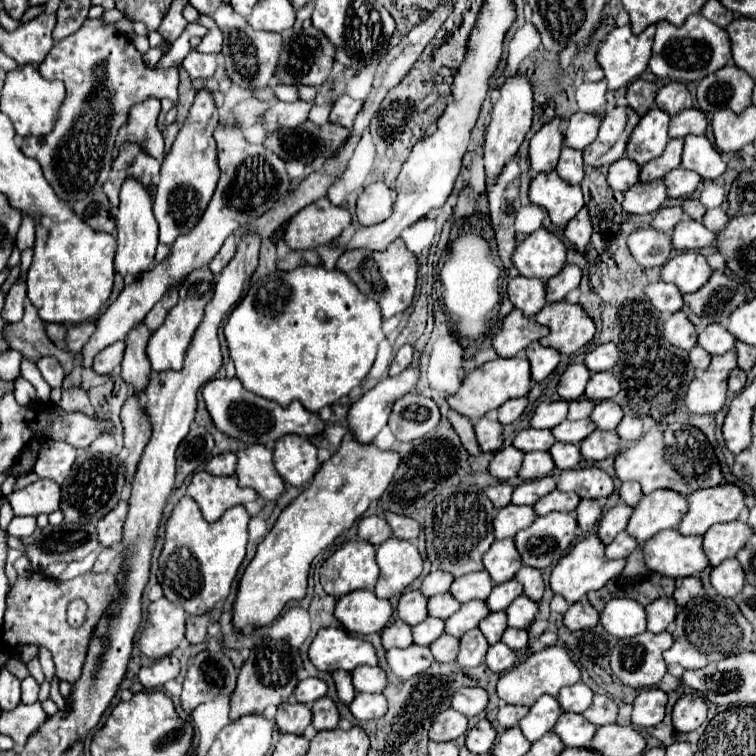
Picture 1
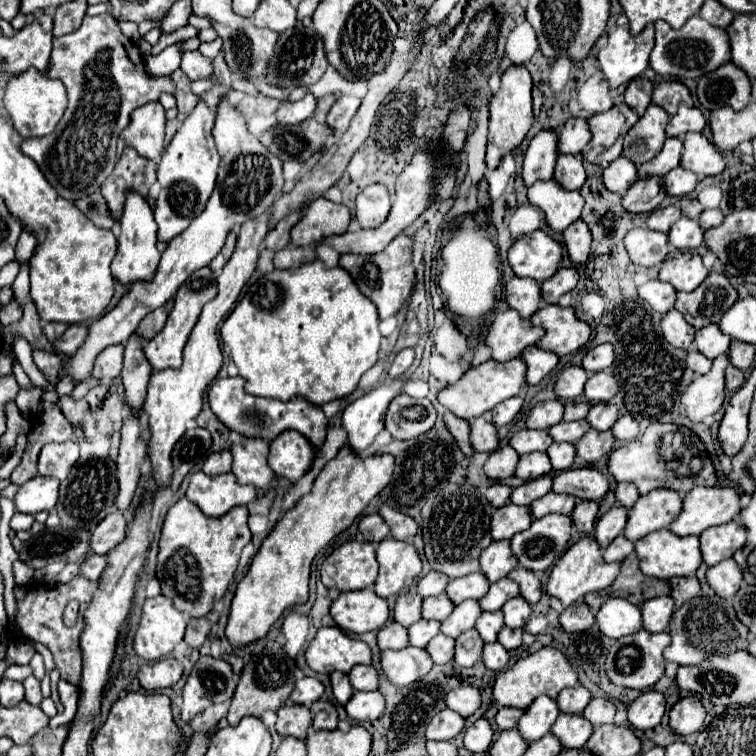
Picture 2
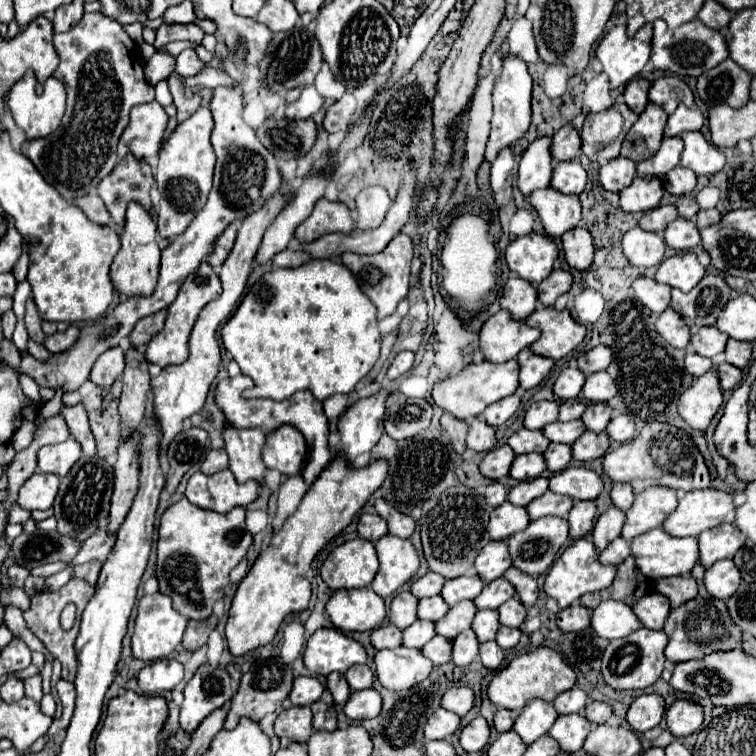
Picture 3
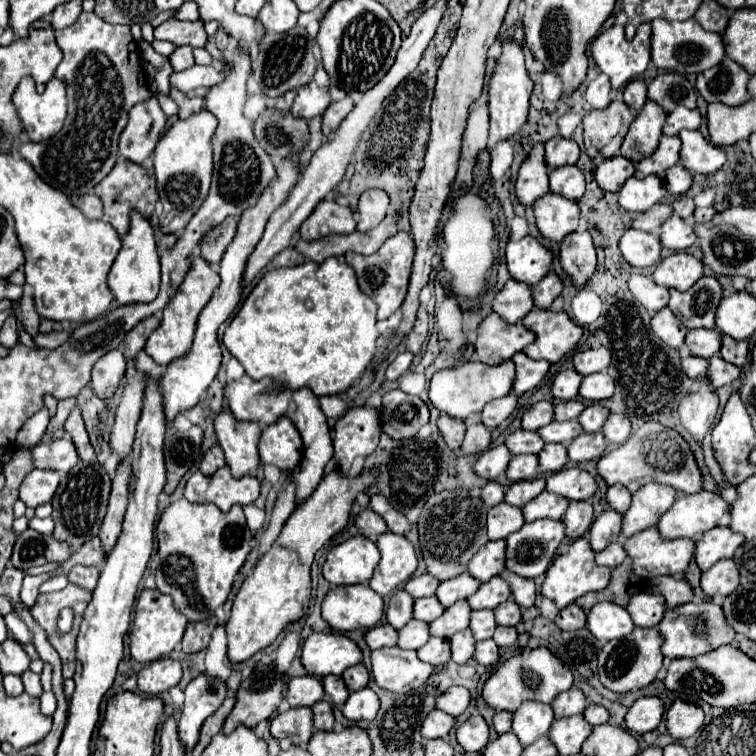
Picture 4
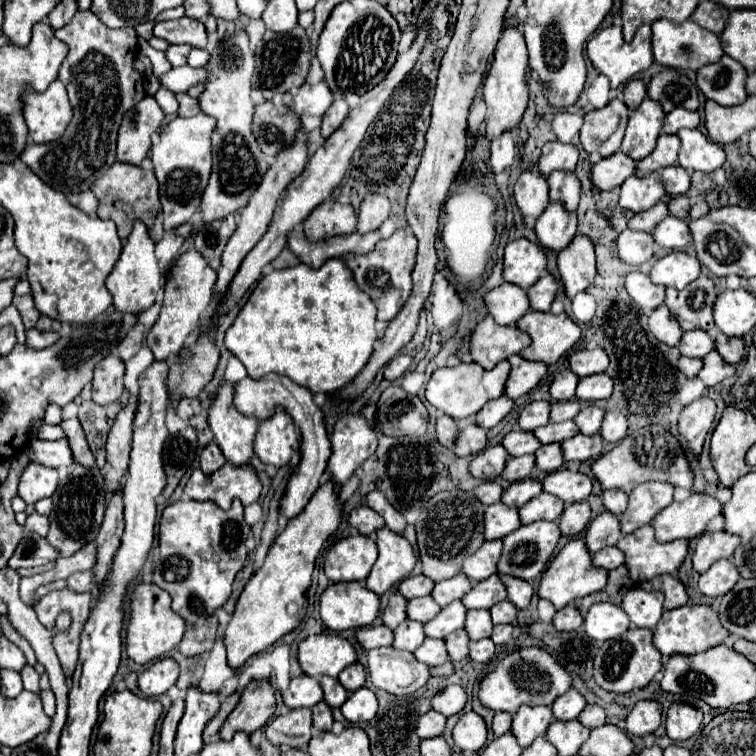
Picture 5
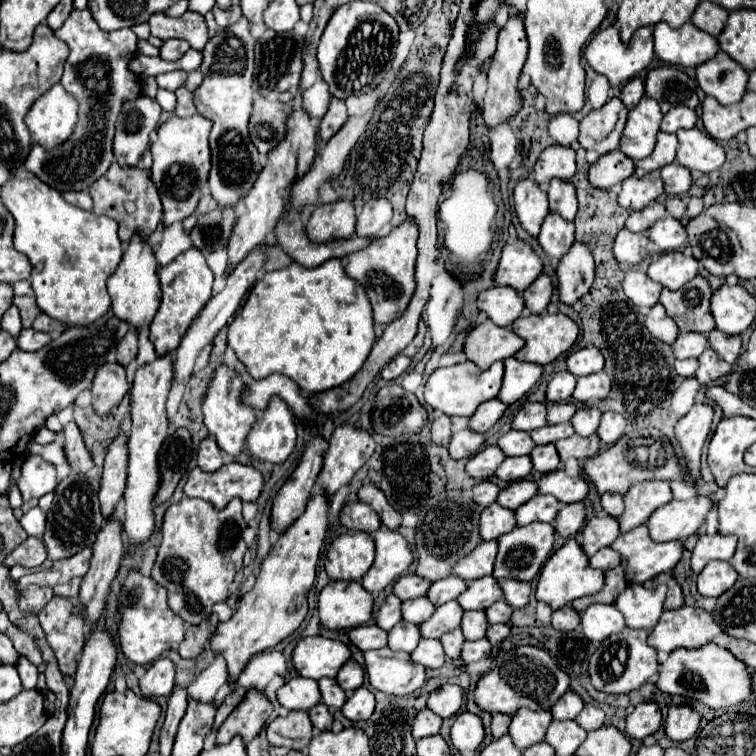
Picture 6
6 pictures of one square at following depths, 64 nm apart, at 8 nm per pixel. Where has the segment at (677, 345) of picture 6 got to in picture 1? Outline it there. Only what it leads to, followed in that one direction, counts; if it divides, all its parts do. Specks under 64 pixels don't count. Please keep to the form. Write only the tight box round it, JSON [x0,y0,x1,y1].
[698,324,736,356]

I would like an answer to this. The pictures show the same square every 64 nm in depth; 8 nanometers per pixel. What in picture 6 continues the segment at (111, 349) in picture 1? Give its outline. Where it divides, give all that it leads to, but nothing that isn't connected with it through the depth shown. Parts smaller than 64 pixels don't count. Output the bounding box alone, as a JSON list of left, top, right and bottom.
[92,362,128,416]

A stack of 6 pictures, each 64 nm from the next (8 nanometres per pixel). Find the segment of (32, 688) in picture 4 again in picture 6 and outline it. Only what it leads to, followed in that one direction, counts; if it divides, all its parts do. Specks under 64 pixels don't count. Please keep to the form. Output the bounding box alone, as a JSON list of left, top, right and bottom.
[16,656,38,690]

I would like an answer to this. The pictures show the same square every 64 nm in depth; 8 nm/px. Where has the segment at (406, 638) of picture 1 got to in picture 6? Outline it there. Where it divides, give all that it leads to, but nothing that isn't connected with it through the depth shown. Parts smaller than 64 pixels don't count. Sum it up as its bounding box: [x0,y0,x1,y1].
[348,624,388,652]

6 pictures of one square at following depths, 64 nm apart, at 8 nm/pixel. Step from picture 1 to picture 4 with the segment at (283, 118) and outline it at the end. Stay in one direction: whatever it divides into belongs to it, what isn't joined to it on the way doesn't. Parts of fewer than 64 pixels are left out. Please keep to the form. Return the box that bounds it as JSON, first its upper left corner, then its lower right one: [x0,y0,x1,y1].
[290,82,332,120]

